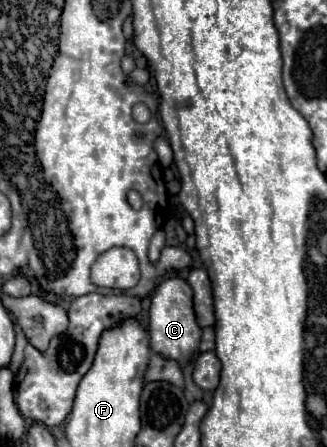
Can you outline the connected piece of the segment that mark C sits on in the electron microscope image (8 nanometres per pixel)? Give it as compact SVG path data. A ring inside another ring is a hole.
M169 277L161 281L151 295L151 307L149 307L149 335L153 351L167 359L175 359L177 363L183 363L197 351L199 333L201 327L195 321L191 285L183 277Z

